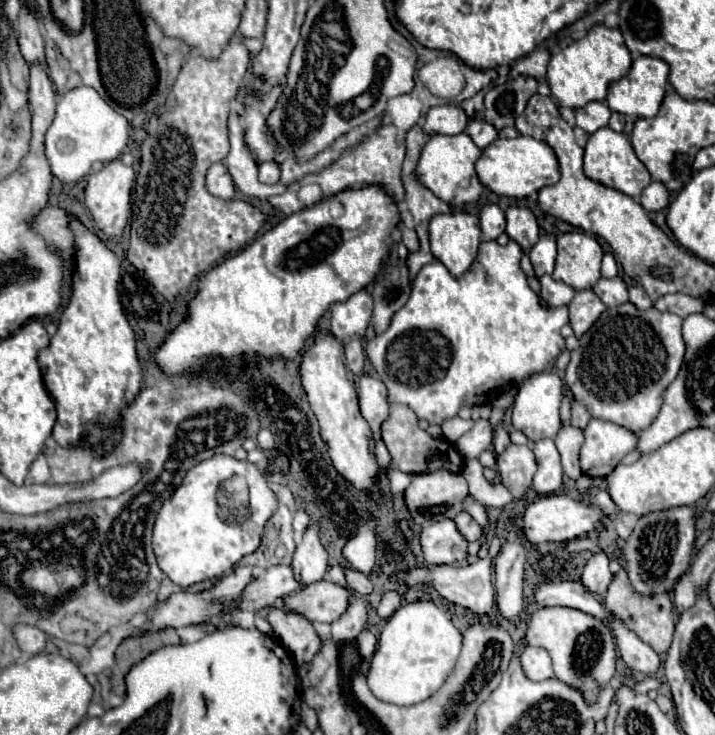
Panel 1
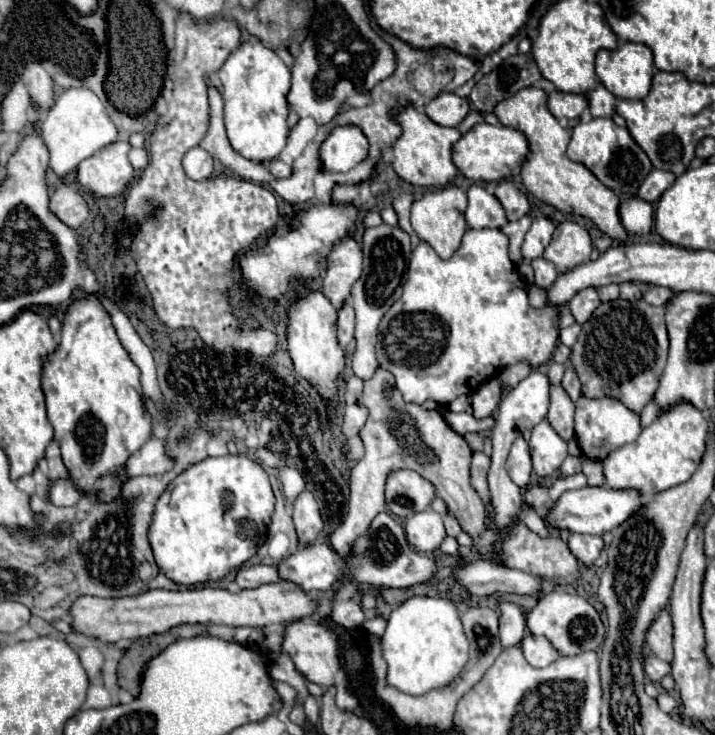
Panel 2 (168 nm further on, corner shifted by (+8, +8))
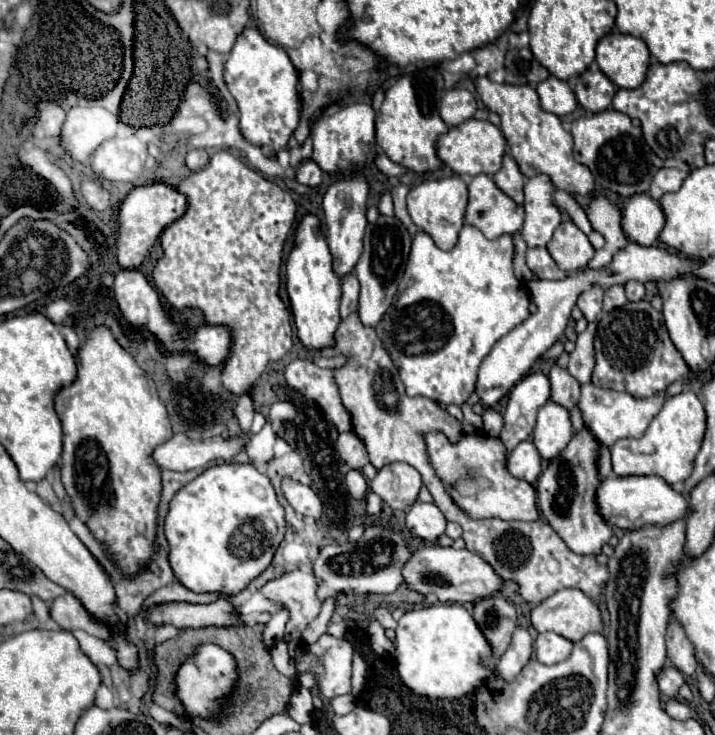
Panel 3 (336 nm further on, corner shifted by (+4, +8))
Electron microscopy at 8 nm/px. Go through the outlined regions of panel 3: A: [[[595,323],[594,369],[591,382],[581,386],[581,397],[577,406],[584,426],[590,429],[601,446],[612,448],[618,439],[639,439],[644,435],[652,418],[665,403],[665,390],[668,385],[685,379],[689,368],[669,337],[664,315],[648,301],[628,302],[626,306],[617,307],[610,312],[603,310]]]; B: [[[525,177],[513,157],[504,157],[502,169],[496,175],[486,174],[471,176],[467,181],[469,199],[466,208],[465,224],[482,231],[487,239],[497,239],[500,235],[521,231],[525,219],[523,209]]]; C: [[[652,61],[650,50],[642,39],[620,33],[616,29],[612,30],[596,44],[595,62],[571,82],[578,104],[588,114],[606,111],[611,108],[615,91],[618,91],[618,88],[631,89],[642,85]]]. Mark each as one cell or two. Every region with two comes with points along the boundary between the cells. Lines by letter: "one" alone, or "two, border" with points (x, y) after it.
A: two, border (591, 383), (596, 386), (624, 391), (638, 398), (647, 398), (660, 391), (664, 392)
B: two, border (493, 176), (493, 182), (522, 206)
C: two, border (595, 61), (601, 72), (617, 88)

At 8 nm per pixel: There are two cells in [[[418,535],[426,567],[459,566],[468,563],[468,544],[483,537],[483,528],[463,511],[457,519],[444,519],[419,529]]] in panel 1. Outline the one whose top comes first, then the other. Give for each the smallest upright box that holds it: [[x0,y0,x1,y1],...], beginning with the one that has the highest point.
[[453,511,483,542],[418,519,470,567]]

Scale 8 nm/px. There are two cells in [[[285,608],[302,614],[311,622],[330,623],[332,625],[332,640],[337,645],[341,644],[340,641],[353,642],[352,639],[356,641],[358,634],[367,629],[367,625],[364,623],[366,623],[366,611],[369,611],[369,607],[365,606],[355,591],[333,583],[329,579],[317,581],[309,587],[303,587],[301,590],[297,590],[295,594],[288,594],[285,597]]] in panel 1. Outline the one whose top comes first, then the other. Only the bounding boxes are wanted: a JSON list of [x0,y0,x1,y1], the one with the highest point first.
[[285,579,351,624],[331,591,369,645]]

